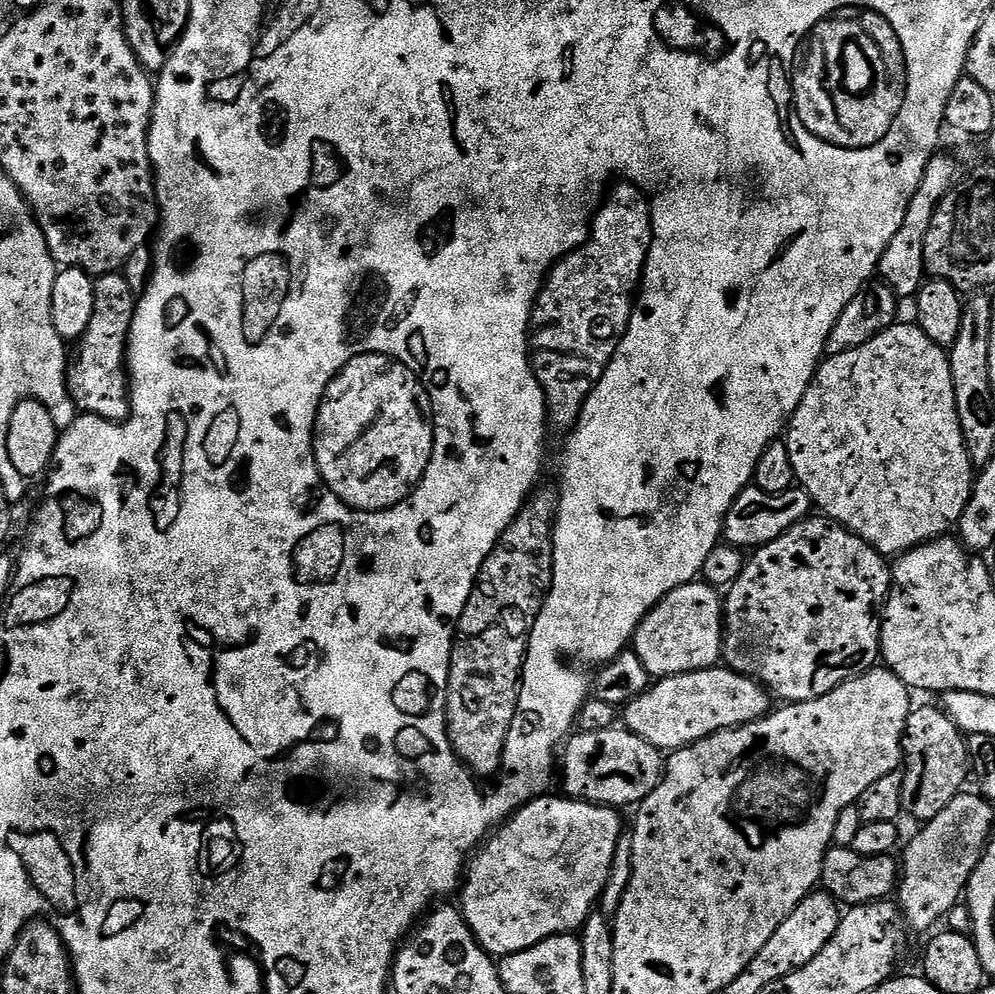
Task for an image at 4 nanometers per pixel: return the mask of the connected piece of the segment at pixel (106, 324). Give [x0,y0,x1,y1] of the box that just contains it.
[68,271,137,422]

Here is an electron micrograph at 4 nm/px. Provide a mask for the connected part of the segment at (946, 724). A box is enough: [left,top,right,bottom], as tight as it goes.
[902,707,970,822]

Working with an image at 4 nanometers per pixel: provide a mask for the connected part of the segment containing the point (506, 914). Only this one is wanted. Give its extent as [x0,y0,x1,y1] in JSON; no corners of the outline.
[459,794,620,958]

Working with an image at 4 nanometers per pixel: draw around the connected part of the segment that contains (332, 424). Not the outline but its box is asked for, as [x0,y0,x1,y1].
[312,352,432,512]

